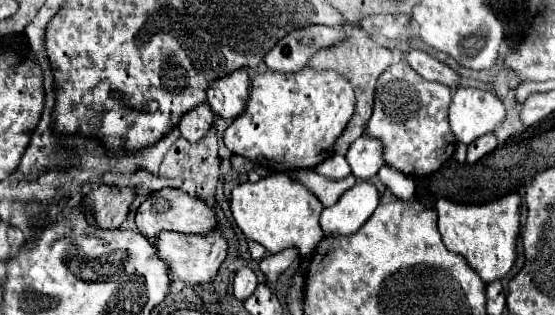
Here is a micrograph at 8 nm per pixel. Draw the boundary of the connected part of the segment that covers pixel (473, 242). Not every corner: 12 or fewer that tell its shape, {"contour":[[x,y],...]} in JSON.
{"contour":[[517,193],[481,205],[439,199],[445,247],[485,283],[515,261]]}

